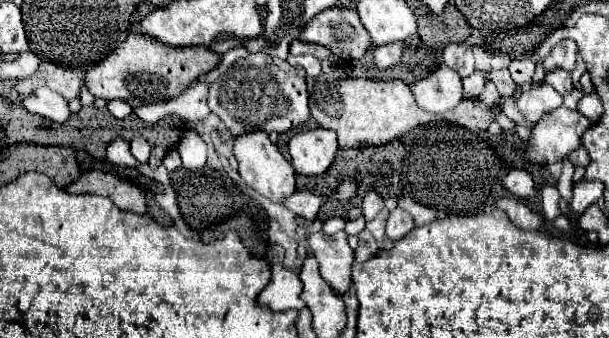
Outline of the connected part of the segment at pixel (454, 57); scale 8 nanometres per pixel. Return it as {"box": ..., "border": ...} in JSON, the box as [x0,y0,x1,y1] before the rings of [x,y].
{"box":[443,43,475,77],"border":[[[463,43],[447,45],[443,49],[443,59],[445,59],[447,67],[451,67],[453,71],[459,73],[459,77],[467,77],[467,75],[471,75],[475,71],[473,69],[473,53]]]}

